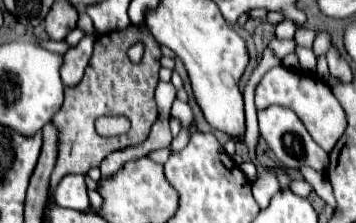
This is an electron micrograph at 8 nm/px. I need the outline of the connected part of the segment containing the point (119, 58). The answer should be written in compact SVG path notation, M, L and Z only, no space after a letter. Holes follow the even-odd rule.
M129 25L123 31L111 31L105 35L99 35L95 41L93 57L85 69L85 75L79 85L65 87L65 101L59 113L53 117L53 125L59 135L57 143L57 163L51 175L51 197L47 205L55 205L53 201L53 189L57 187L57 181L61 181L67 173L87 173L91 167L99 167L101 161L113 153L115 149L127 149L133 145L141 145L145 137L149 137L151 125L157 121L157 105L153 99L155 87L159 83L159 45L151 37L147 29L137 29L135 25ZM135 43L143 43L145 53L141 63L131 63L127 57L129 47ZM99 117L127 117L131 121L131 129L117 137L101 137L95 131L95 121Z

